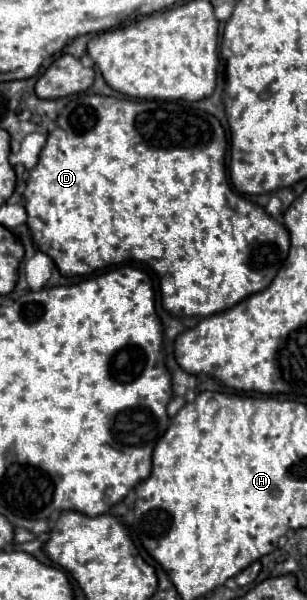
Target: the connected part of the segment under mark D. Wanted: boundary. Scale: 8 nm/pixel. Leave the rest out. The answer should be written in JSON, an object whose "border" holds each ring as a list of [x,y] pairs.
{"border":[[[81,94],[75,100],[71,100],[61,116],[57,118],[55,128],[49,132],[49,140],[43,146],[39,154],[37,166],[29,172],[27,178],[27,190],[25,190],[25,210],[27,210],[27,226],[33,232],[33,240],[37,242],[39,250],[45,254],[51,254],[51,260],[57,264],[59,272],[67,278],[73,276],[87,276],[95,270],[107,268],[111,264],[121,264],[127,260],[145,262],[149,264],[159,280],[161,280],[161,294],[163,294],[163,306],[167,312],[171,312],[175,318],[185,316],[211,316],[217,312],[223,312],[243,298],[255,294],[257,290],[267,288],[275,274],[279,272],[281,264],[287,258],[291,240],[287,228],[271,218],[265,208],[259,204],[247,200],[239,192],[235,192],[227,180],[225,172],[225,150],[227,150],[227,136],[221,126],[221,122],[199,108],[189,106],[187,102],[167,102],[167,100],[123,100],[113,96],[97,96],[97,94]]]}

